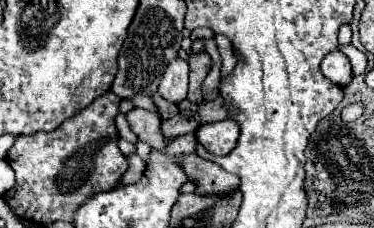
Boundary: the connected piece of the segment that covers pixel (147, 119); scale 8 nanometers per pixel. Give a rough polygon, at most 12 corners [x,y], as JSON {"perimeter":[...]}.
{"perimeter":[[127,113],[131,131],[151,149],[163,151],[167,137],[155,113]]}

